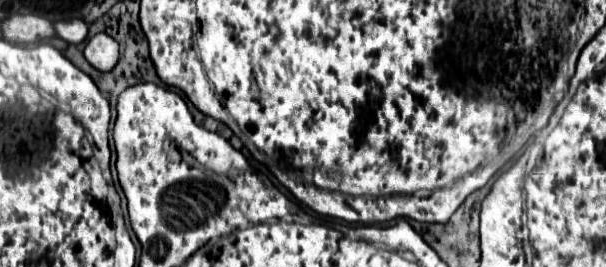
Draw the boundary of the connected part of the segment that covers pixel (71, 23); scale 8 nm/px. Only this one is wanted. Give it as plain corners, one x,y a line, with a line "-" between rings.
77,18
53,22
53,28
55,28
55,34
69,44
79,44
87,36
87,24
83,20
77,20

